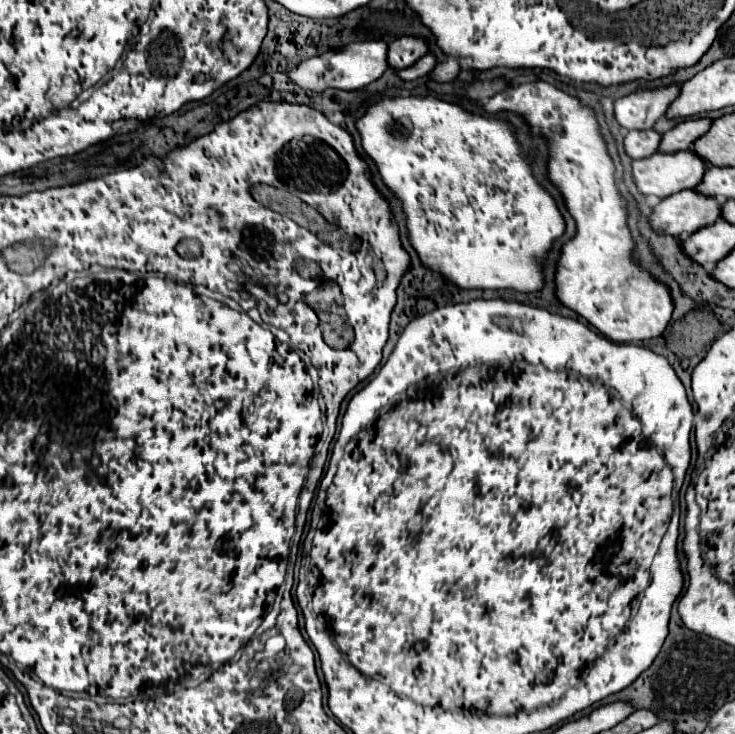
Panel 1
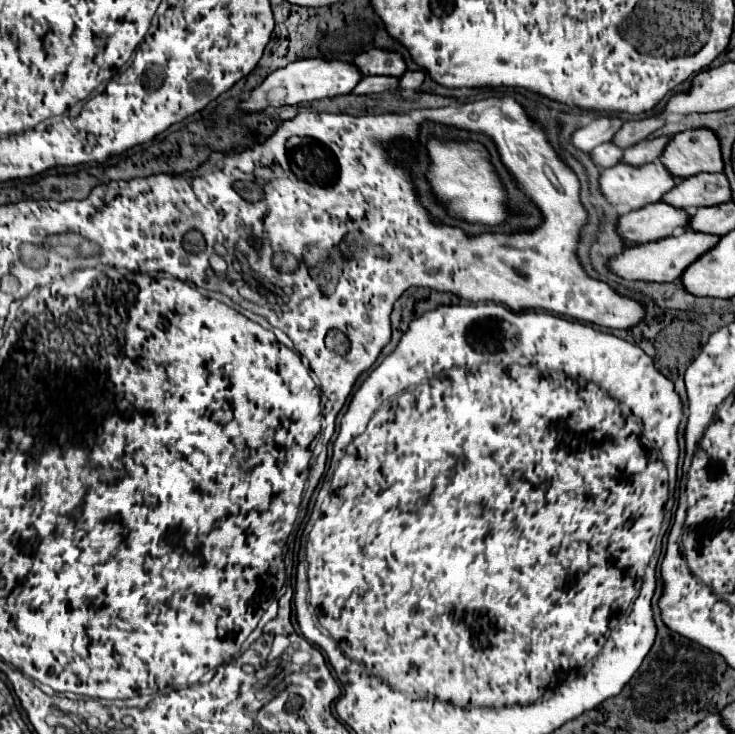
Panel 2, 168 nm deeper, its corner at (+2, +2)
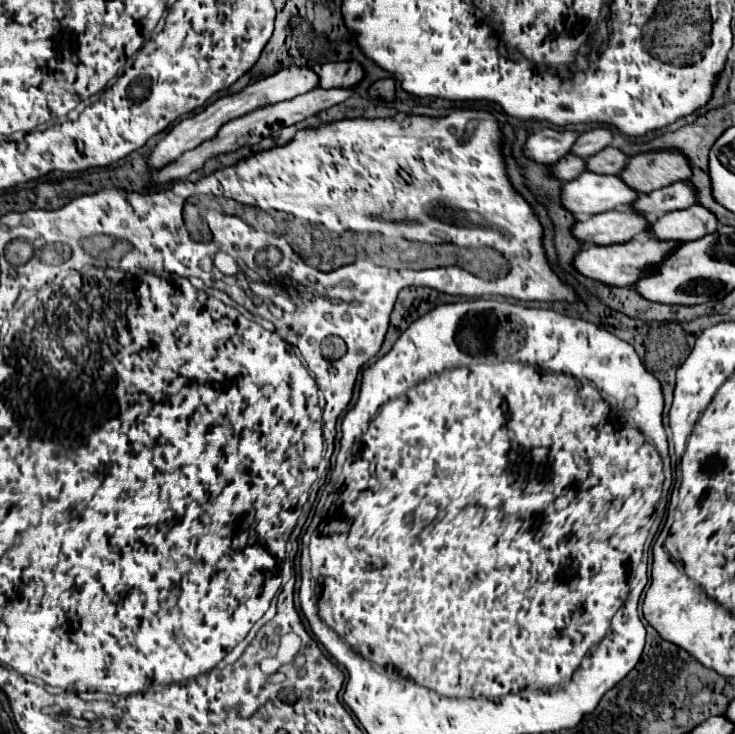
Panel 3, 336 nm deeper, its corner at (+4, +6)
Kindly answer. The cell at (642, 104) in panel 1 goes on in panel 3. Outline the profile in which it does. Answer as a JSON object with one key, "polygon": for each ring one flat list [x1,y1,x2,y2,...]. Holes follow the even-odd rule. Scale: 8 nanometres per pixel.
{"polygon":[[546,128,542,132,534,132,528,136,524,154,536,162,554,164,572,150,578,136,580,136,580,132,576,132,576,130,558,132,558,130]]}

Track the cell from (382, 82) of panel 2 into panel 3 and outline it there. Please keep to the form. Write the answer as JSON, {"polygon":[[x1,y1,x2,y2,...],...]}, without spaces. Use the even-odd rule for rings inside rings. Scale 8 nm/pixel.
{"polygon":[[316,88,316,90,310,90,310,92,304,94,304,96,296,96,296,98,288,100,288,102,280,102,280,104,276,104,276,106,258,108,256,112,250,112,248,116,242,116,242,118,238,118,238,120,232,120,232,122,224,124,224,126,220,128,220,132,218,132,212,140,200,144,198,148,194,148,194,150,188,152,188,154,182,154,178,160,174,160,172,164,164,166,152,180,154,180,156,184,164,184,164,182,168,182,168,180,186,178,190,172,202,168,208,158,212,158,212,156,216,156,216,154,222,154,222,152,240,150,240,148,244,148,244,146,254,146,254,144,258,144,262,138,266,138,266,136,270,136,270,134,276,134,278,128,290,126,290,124,296,124,296,122,302,122,304,118,314,116,314,114,318,114,320,110,326,110,326,108,330,108,330,106,334,106,334,104,340,104,340,102,348,100,352,94,354,94,354,88,328,88,328,90]]}

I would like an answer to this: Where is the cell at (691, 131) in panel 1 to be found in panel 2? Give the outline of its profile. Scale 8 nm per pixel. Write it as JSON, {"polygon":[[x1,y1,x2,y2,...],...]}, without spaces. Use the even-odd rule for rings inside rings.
{"polygon":[[654,138,654,140,642,140,630,148,624,150,622,154,622,164,628,166,644,166,650,162,656,162,660,156,660,150,668,144,668,138]]}

